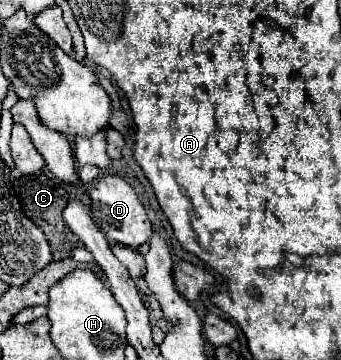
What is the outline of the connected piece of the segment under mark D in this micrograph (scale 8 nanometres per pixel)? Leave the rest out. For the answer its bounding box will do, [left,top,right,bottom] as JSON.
[88,175,154,249]

